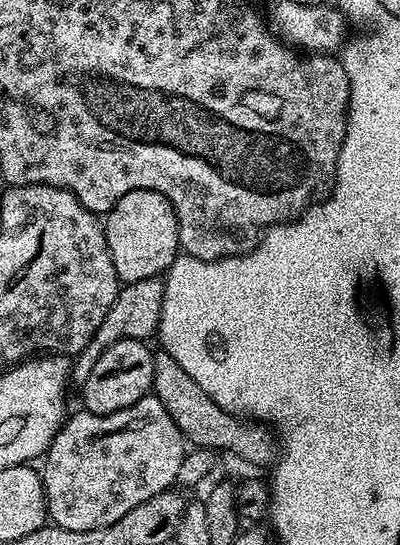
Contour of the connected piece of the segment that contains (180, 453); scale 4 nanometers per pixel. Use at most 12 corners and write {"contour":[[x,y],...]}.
{"contour":[[154,394],[70,414],[48,518],[103,529],[174,486],[187,442]]}

